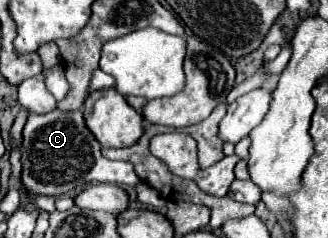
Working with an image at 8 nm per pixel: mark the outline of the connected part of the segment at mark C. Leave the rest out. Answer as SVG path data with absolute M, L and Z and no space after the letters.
M59 112L37 116L29 114L23 130L23 184L29 194L67 194L89 182L107 182L119 186L135 186L139 182L129 162L113 162L101 156L101 144L85 126L81 112Z

